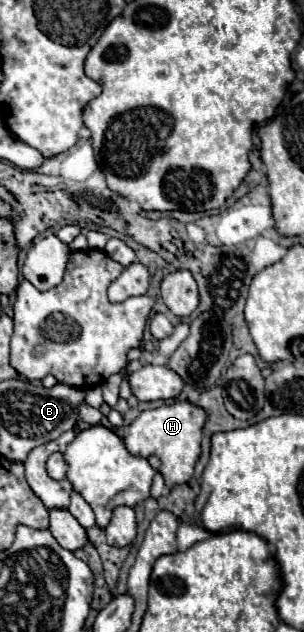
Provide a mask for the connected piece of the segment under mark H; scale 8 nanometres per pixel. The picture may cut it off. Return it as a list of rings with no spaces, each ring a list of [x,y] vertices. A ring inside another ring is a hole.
[[[188,400],[164,404],[154,410],[142,412],[128,428],[128,436],[124,444],[130,454],[148,458],[156,456],[160,460],[160,474],[168,486],[186,484],[194,474],[194,464],[200,456],[200,440],[202,440],[202,426],[206,422],[206,412]]]

